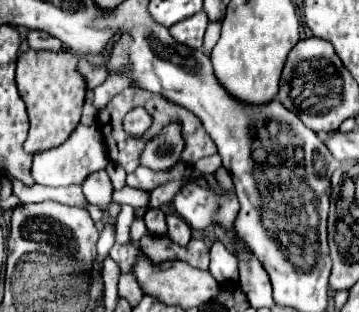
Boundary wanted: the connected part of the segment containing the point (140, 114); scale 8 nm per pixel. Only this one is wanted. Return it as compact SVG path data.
M134 108L124 116L122 126L124 126L126 134L130 134L134 138L142 138L146 134L146 130L152 126L152 116L144 108Z

